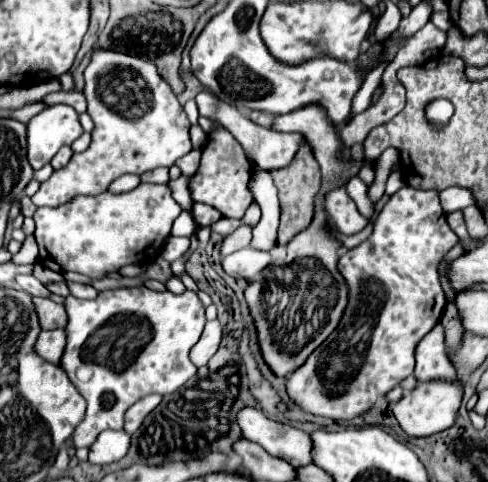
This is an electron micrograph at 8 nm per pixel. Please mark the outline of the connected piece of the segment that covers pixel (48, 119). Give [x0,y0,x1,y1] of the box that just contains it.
[27,104,83,170]

